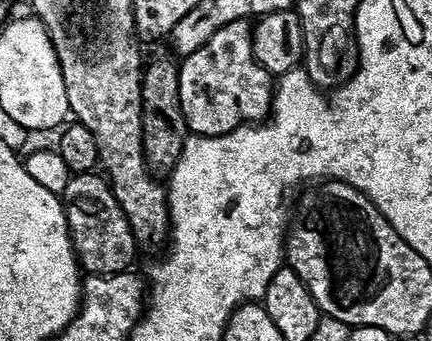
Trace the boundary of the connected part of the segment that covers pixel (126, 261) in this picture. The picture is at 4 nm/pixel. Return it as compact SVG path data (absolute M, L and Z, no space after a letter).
M96 171L73 174L63 191L62 202L68 235L72 238L72 248L76 250L76 262L87 274L117 275L133 266L138 244L114 197L112 186L103 174Z

